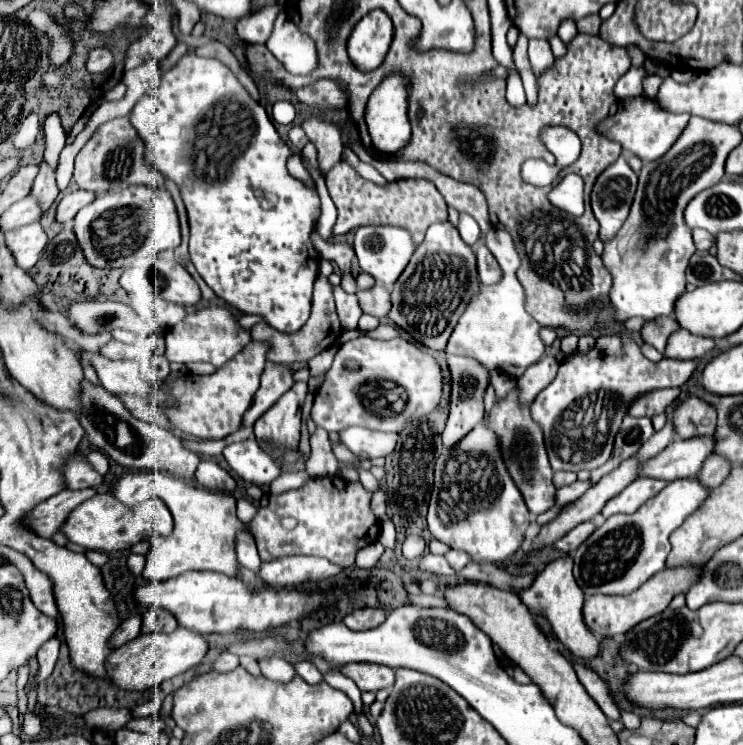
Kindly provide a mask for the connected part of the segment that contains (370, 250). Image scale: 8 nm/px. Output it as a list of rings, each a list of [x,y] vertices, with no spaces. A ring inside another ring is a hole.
[[[362,226],[354,234],[354,252],[358,256],[362,272],[370,274],[376,282],[380,282],[384,288],[392,288],[396,278],[404,272],[406,264],[410,262],[410,256],[414,254],[416,244],[408,230],[396,228],[396,226]]]

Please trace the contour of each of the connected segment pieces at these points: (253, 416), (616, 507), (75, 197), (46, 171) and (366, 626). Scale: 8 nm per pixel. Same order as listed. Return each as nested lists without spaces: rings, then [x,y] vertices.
[[[272,362],[266,364],[266,370],[264,370],[262,382],[260,382],[260,388],[258,388],[258,392],[254,394],[252,406],[244,412],[240,428],[252,428],[254,422],[256,422],[264,412],[268,412],[286,390],[290,390],[292,384],[294,384],[292,372],[290,372],[286,366],[282,366],[282,364],[272,364]]]
[[[638,478],[628,488],[624,488],[624,492],[620,492],[618,496],[614,496],[612,500],[606,502],[606,506],[602,508],[602,516],[604,518],[610,518],[612,514],[620,514],[620,512],[632,514],[650,496],[658,494],[664,486],[666,486],[666,482],[664,480],[658,480],[658,478]]]
[[[72,190],[70,194],[66,194],[60,204],[58,204],[58,214],[56,214],[56,220],[58,222],[70,222],[80,208],[84,208],[86,204],[90,204],[92,200],[96,198],[94,192],[88,192],[88,190]]]
[[[42,160],[38,164],[38,168],[40,168],[40,172],[38,172],[36,180],[34,180],[32,194],[40,200],[40,206],[46,212],[50,208],[50,204],[54,202],[54,198],[58,196],[58,186],[56,186],[56,178],[54,178],[56,172],[52,168],[48,168],[46,160]]]
[[[362,608],[362,610],[354,610],[352,614],[348,614],[344,618],[344,624],[350,630],[370,630],[376,628],[384,622],[384,612],[378,608]]]

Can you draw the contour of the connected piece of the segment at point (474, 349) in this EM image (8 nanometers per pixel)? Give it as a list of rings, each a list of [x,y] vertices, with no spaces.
[[[492,228],[486,235],[485,244],[498,257],[502,278],[492,286],[480,284],[480,292],[470,300],[468,310],[462,314],[458,326],[454,328],[446,352],[470,356],[480,360],[480,364],[486,368],[506,372],[510,378],[518,380],[528,366],[542,358],[546,346],[540,338],[540,324],[526,312],[526,294],[516,278],[520,256],[514,248],[512,237],[505,230]]]

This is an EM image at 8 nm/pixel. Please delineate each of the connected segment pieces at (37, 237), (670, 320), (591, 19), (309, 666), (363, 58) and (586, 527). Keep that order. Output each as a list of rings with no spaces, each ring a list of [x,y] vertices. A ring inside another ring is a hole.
[[[32,222],[32,224],[26,224],[24,228],[6,232],[6,244],[12,250],[16,264],[24,270],[30,270],[40,260],[40,254],[46,242],[48,238],[40,222]]]
[[[660,316],[656,320],[650,320],[642,328],[642,338],[644,338],[644,342],[652,344],[660,354],[664,354],[668,338],[676,330],[680,330],[680,326],[678,326],[678,322],[676,322],[674,316]]]
[[[592,14],[592,16],[584,16],[578,20],[578,30],[584,32],[584,34],[598,34],[598,28],[600,28],[602,20],[598,14]]]
[[[300,662],[294,668],[296,668],[298,676],[304,678],[308,684],[320,684],[320,682],[324,682],[324,676],[320,674],[320,670],[312,662]]]
[[[372,10],[354,28],[348,40],[350,60],[360,70],[372,70],[382,64],[393,39],[393,24],[384,10]]]
[[[582,522],[576,528],[572,528],[568,534],[564,534],[560,540],[556,540],[552,546],[558,552],[566,552],[568,554],[568,552],[576,550],[592,532],[594,532],[594,524],[592,522]]]

